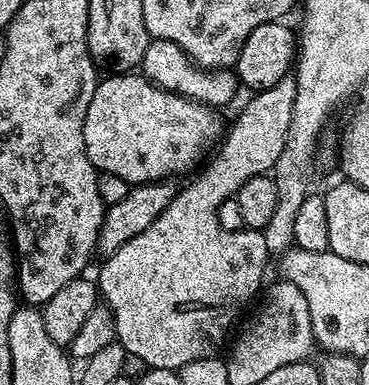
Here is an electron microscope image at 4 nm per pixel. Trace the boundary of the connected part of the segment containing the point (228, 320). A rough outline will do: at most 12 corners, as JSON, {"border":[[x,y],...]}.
{"border":[[296,81],[96,274],[147,368],[211,358],[272,252],[218,210],[273,172]]}

